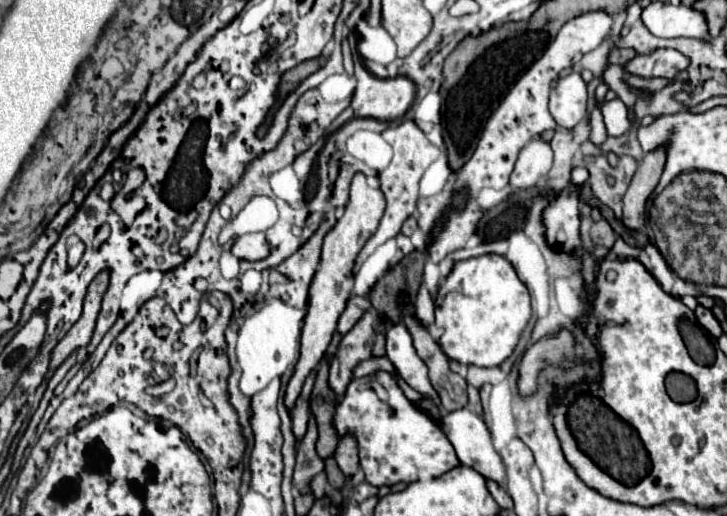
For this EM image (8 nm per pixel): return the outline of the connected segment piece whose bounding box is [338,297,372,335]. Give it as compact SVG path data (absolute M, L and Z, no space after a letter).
M350 297L350 301L348 301L348 305L346 305L346 309L344 309L344 313L340 315L340 319L338 319L338 331L344 335L344 333L348 333L358 321L360 321L360 317L366 313L366 311L370 311L370 301L368 299L364 299L364 297Z

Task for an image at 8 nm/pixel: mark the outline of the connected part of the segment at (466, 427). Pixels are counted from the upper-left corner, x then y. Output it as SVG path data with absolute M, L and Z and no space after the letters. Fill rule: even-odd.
M468 407L456 409L456 411L444 415L440 427L442 427L444 435L448 437L448 441L452 443L452 447L456 449L456 455L458 455L458 459L460 459L462 465L472 467L472 469L478 471L484 479L492 479L492 481L496 481L498 485L502 485L504 475L506 475L504 463L502 463L500 455L496 453L496 449L492 447L492 439L490 439L490 433L488 433L486 423L484 423L476 413L472 413Z

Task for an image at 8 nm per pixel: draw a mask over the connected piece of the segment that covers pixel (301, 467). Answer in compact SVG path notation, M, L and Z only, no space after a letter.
M310 415L306 435L298 443L298 457L294 469L294 485L302 495L310 491L310 481L324 469L324 461L316 453L316 439L318 439L318 429L314 415Z

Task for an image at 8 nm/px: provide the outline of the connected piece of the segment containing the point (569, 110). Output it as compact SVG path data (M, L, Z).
M570 73L550 91L550 115L560 127L570 129L586 117L586 99L586 83L580 73Z

